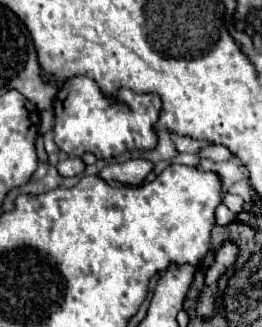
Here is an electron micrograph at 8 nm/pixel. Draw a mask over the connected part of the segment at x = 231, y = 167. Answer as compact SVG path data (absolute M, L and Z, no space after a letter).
M201 159L201 169L219 175L223 193L225 193L235 181L239 181L239 179L245 177L245 169L243 169L237 161L233 161L233 159L223 161L223 163L215 163L215 161L209 161L209 159Z

